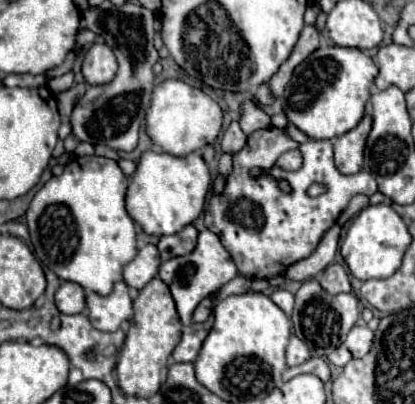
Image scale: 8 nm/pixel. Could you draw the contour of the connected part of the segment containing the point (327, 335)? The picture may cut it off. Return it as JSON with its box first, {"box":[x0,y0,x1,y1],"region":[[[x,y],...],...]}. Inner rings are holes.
{"box":[292,279,360,359],"region":[[[316,279],[302,283],[296,293],[296,305],[292,309],[294,335],[308,345],[312,355],[318,355],[322,359],[326,359],[330,351],[334,351],[338,345],[346,341],[346,335],[354,327],[358,317],[360,317],[360,301],[356,299],[354,293],[328,295],[326,291],[322,291]]]}

